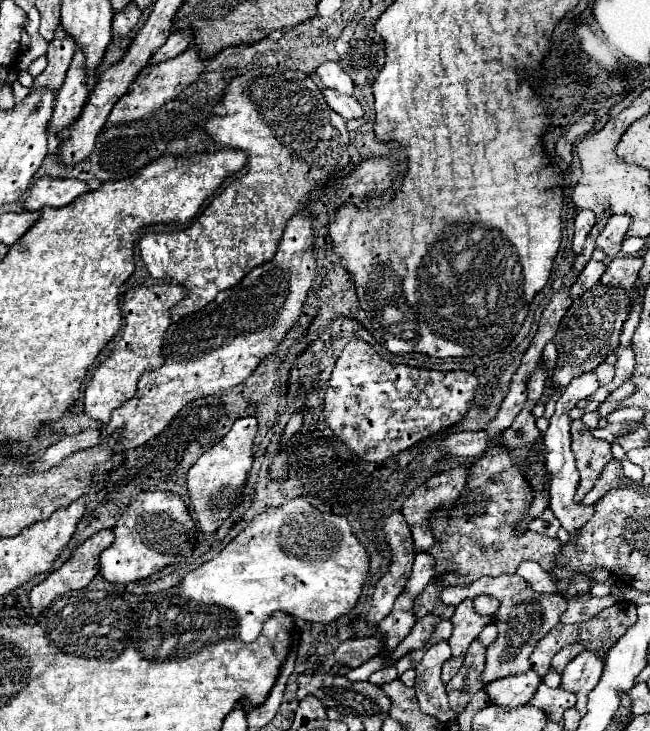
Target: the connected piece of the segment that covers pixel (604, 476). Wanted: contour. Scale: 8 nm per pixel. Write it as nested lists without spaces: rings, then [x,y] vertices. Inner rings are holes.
[[[613,460],[611,464],[607,464],[605,468],[603,468],[603,472],[601,472],[601,476],[595,480],[595,486],[591,488],[591,492],[579,502],[579,504],[583,504],[583,506],[591,506],[591,504],[595,504],[615,482],[617,482],[617,478],[621,478],[623,476],[623,470],[621,470],[621,464],[617,462],[617,460]]]

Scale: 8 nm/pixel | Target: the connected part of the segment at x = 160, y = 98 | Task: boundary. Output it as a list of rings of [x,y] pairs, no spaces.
[[[189,48],[183,54],[167,60],[167,62],[145,66],[137,74],[137,78],[131,82],[127,94],[123,94],[119,98],[119,102],[113,106],[113,110],[111,110],[105,126],[115,126],[115,124],[139,120],[139,118],[145,118],[145,116],[153,114],[157,108],[161,108],[163,104],[167,104],[169,100],[173,100],[175,96],[179,96],[179,92],[183,92],[189,84],[193,84],[195,80],[199,80],[199,76],[201,76],[201,72],[203,72],[205,66],[207,66],[207,60],[199,60],[195,48]]]

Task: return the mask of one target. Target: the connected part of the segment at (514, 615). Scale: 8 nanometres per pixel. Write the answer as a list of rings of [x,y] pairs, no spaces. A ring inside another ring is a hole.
[[[503,574],[497,578],[483,576],[467,586],[445,586],[439,592],[439,598],[447,606],[457,606],[459,598],[473,598],[479,594],[487,594],[499,600],[499,610],[495,612],[495,622],[499,628],[497,640],[487,646],[485,652],[485,670],[481,674],[481,682],[489,684],[493,680],[505,678],[505,676],[515,676],[515,674],[525,674],[531,664],[529,656],[537,642],[559,622],[561,614],[567,610],[567,602],[561,594],[539,594],[535,592],[521,576],[517,574]]]

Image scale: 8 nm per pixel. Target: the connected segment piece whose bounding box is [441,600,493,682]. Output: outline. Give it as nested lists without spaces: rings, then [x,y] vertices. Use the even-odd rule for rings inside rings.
[[[463,600],[455,608],[451,622],[453,622],[453,632],[451,632],[449,644],[451,644],[453,656],[443,664],[443,674],[441,674],[443,682],[449,682],[457,674],[457,670],[459,670],[463,658],[465,658],[465,652],[467,652],[467,648],[471,644],[471,640],[475,640],[479,636],[479,632],[483,630],[483,626],[493,622],[493,618],[479,616],[473,610],[473,602],[471,600]]]

